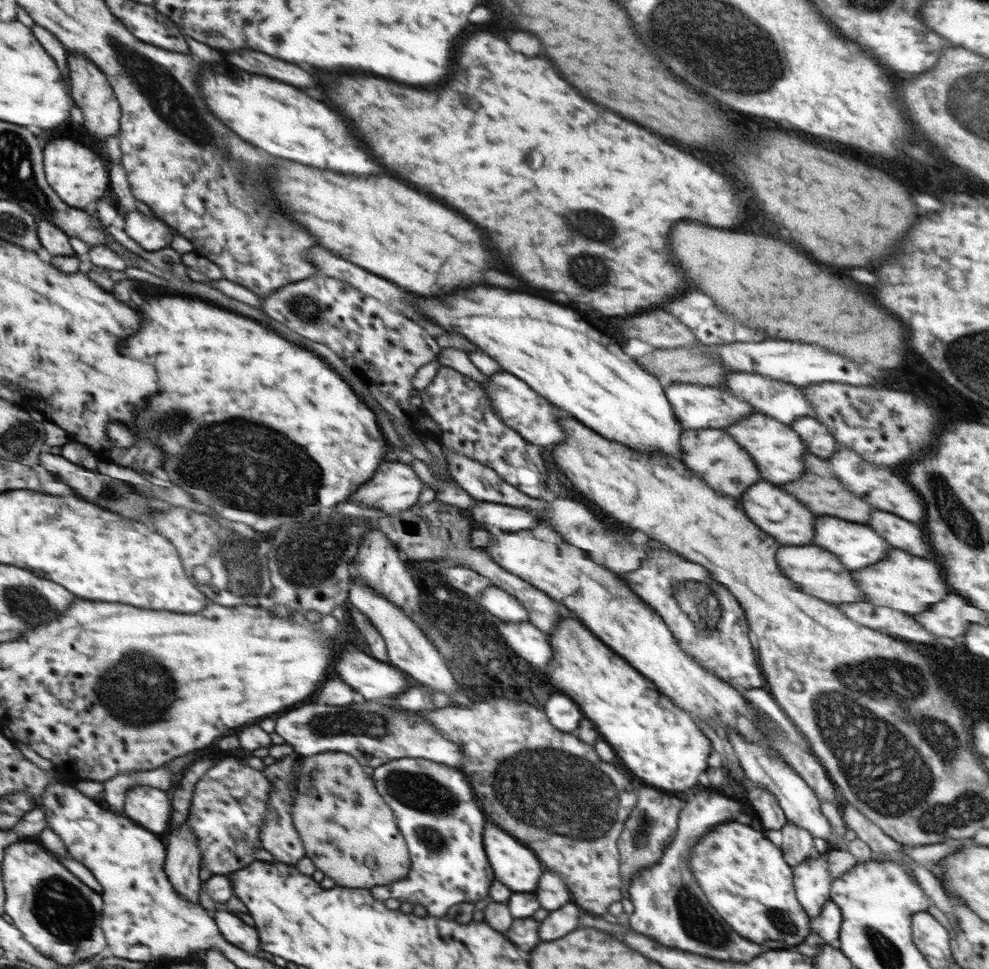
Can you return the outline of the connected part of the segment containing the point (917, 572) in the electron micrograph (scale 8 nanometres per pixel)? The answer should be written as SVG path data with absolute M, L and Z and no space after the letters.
M894 548L894 558L888 558L886 562L878 562L878 566L870 566L870 570L856 570L854 574L853 578L862 578L858 586L866 588L866 594L870 594L872 604L890 606L910 615L922 614L930 610L932 604L942 602L948 596L948 586L942 576L942 570L934 562L912 556L896 548Z

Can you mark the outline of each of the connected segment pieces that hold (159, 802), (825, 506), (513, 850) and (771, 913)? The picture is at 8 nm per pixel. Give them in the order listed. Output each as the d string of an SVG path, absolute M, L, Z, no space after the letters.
M135 786L127 794L128 802L123 802L128 812L126 815L154 833L170 830L174 814L172 793L154 786Z
M810 454L810 474L806 474L802 482L786 484L786 490L794 490L794 494L798 494L798 498L802 498L802 502L806 502L806 506L810 506L814 514L828 514L836 518L846 518L850 522L870 522L870 516L874 512L874 506L846 490L844 484L834 476L830 464L814 454Z
M486 828L486 850L490 850L490 862L494 862L494 870L498 870L498 880L512 892L534 892L538 888L542 864L534 852L522 846L514 836L506 834L500 828Z
M738 822L725 824L718 826L702 846L694 846L690 852L690 870L694 866L694 874L698 874L706 898L714 902L718 914L722 914L738 934L746 934L752 942L768 942L770 950L796 947L808 936L810 926L808 914L796 900L792 868L784 862L780 848L764 838L762 832Z

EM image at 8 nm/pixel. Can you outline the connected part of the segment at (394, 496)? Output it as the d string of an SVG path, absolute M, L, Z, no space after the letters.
M386 462L378 478L360 486L351 500L354 502L382 509L387 515L401 514L418 502L418 496L424 488L418 474L412 466L402 462Z

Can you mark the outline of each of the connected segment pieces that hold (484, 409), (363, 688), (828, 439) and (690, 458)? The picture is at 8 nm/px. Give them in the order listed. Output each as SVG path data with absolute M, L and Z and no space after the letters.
M440 367L432 382L422 389L423 406L442 432L440 444L493 468L503 479L506 478L506 482L514 482L514 486L522 486L532 498L540 498L544 476L524 458L526 439L502 421L487 398L486 388L480 388L480 384L450 367Z
M356 650L344 652L342 662L338 662L338 672L368 700L394 698L412 687L412 678L408 678L402 670Z
M812 416L797 417L797 420L792 421L790 426L801 435L809 452L814 452L822 458L830 458L834 450L843 448L842 444L836 442L834 435L826 430L826 425L820 424L818 419Z
M724 428L686 429L682 434L684 436L681 437L681 450L686 452L681 452L680 458L686 466L690 466L690 470L694 470L694 474L706 478L706 482L710 482L714 490L722 490L722 494L740 496L748 486L760 480L760 470L754 464L752 456Z

